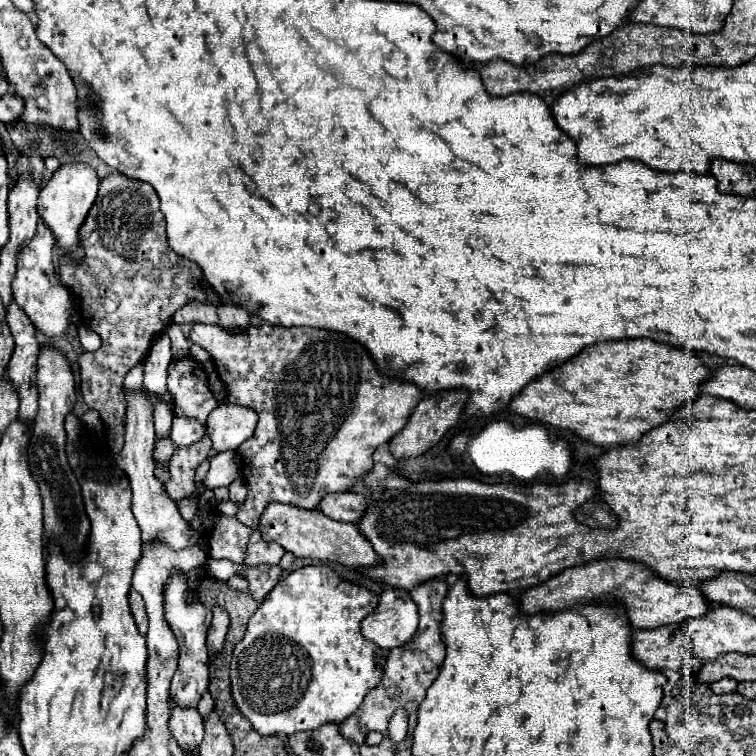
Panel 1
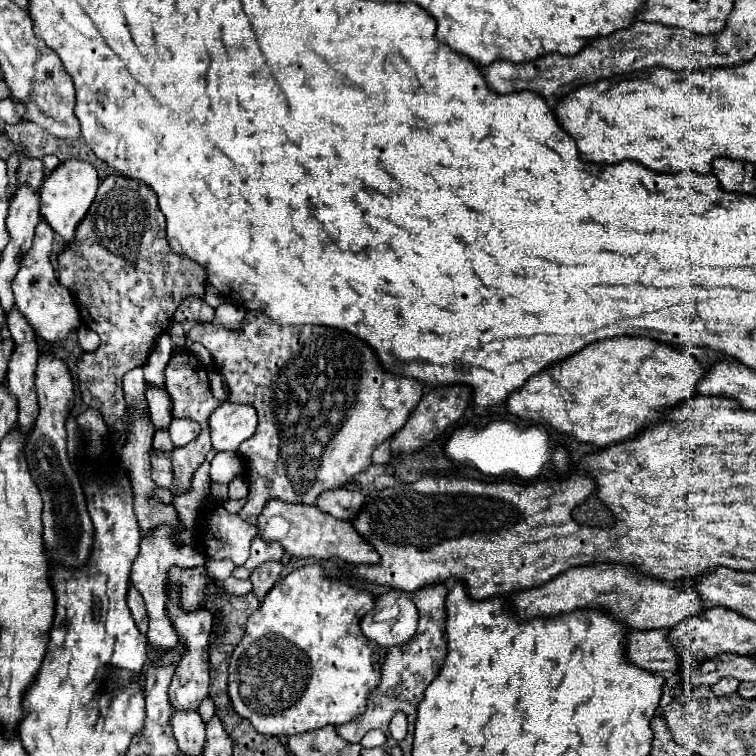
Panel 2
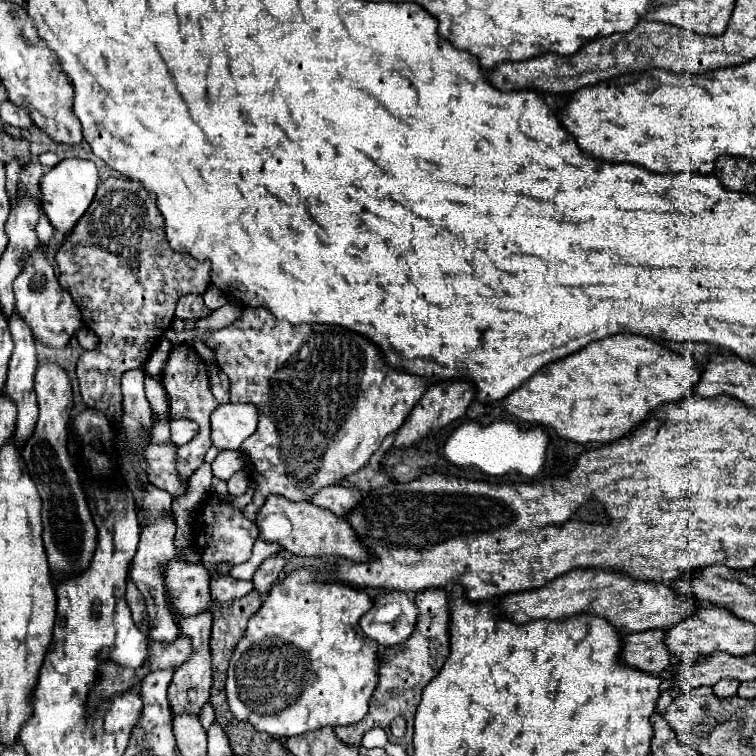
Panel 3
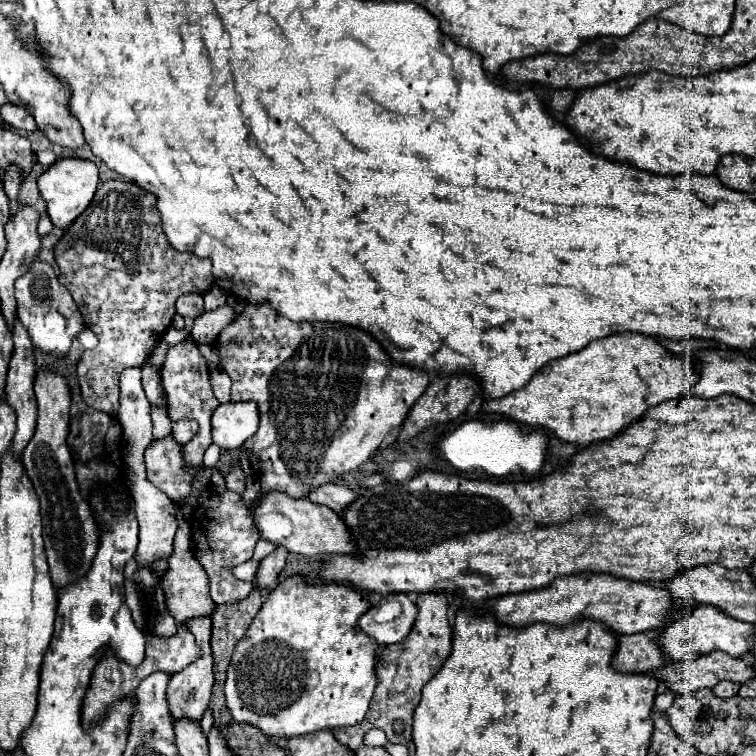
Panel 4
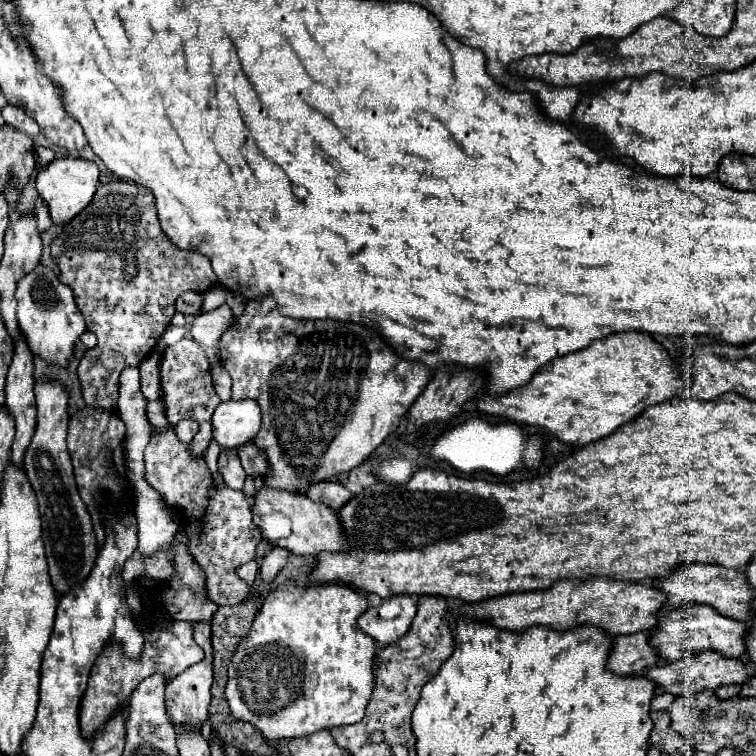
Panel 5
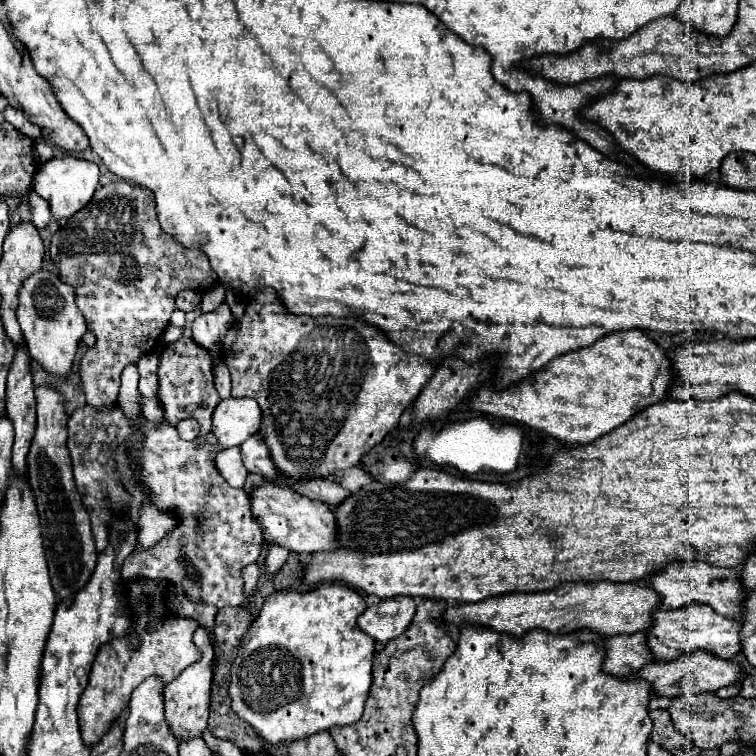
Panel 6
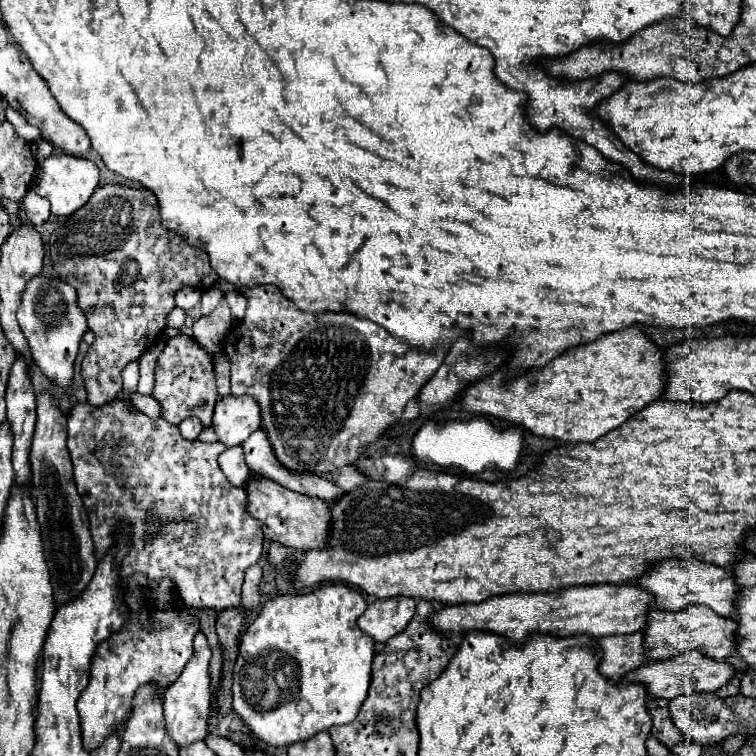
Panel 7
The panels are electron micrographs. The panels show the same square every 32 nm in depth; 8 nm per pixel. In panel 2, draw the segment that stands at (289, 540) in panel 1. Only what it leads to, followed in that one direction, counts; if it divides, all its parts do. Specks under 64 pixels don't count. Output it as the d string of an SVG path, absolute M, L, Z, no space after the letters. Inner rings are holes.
M268 500L258 516L258 534L266 542L280 542L286 552L300 558L340 558L346 564L376 564L378 560L372 546L360 540L360 534L348 520L338 520L322 512L318 506Z

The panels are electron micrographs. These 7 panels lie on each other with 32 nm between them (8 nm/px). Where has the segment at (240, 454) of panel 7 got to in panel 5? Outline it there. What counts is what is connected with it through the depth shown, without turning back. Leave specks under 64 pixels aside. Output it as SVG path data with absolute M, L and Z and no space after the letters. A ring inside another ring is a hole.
M222 450L220 456L218 456L218 470L220 470L224 482L226 482L230 488L240 490L240 488L244 486L246 472L244 472L244 468L242 468L238 450Z

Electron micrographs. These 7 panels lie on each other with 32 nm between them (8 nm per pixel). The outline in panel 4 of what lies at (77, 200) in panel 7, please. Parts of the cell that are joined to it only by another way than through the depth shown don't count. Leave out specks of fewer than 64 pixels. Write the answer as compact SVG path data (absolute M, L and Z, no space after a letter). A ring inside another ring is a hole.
M60 158L38 176L40 196L46 202L46 210L52 224L58 228L68 228L68 224L72 224L74 218L78 218L84 212L84 208L92 202L96 188L98 188L98 166L90 160Z

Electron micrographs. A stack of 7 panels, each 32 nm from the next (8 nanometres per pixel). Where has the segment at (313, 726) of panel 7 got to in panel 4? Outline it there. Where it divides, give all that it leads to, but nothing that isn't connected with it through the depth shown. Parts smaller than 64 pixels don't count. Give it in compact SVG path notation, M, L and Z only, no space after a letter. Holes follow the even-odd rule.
M298 576L294 578L288 578L286 582L278 584L268 596L266 596L266 602L262 604L260 612L256 614L256 618L252 620L246 636L236 644L236 650L234 650L234 656L230 660L230 666L228 666L228 680L226 680L226 702L228 702L228 708L232 712L232 716L238 720L238 722L248 722L252 726L256 726L258 730L262 730L268 738L294 738L294 736L306 736L310 732L316 732L316 730L324 730L324 728L338 728L338 726L352 726L352 724L358 724L366 710L368 710L368 704L370 704L370 698L372 698L372 692L376 688L376 672L374 672L374 666L376 666L376 648L378 644L368 638L364 632L360 632L358 628L358 618L370 608L368 604L368 598L364 592L352 588L352 586L344 586L344 584L304 584Z

